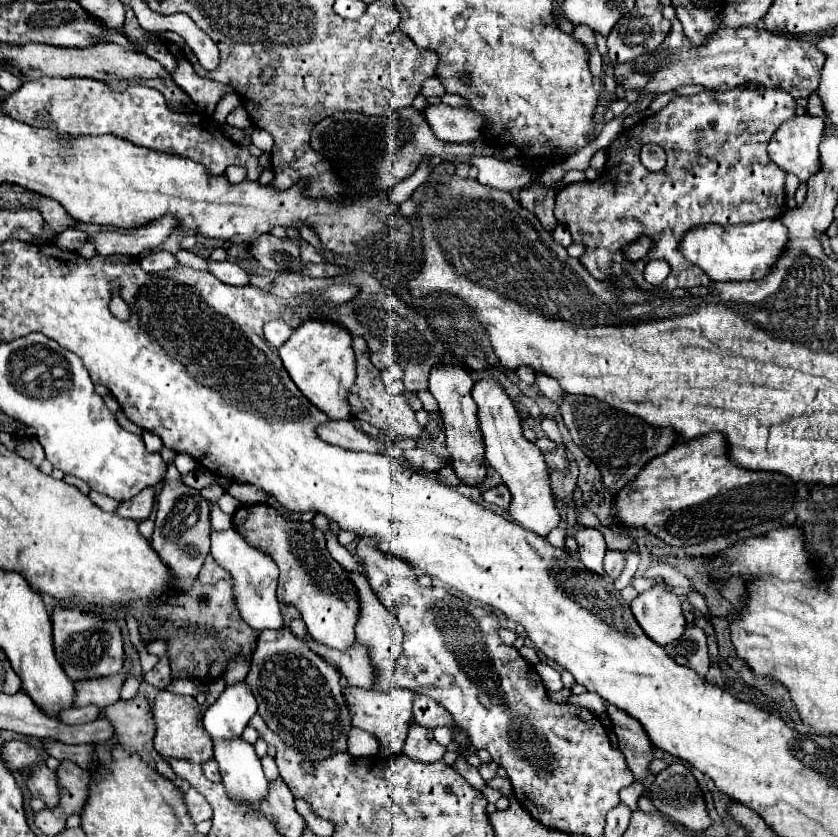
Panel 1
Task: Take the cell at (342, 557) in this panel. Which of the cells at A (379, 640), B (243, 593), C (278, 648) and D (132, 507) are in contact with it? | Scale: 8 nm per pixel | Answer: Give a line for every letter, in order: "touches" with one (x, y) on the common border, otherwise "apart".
A: touches (355, 571)
B: apart
C: apart
D: apart

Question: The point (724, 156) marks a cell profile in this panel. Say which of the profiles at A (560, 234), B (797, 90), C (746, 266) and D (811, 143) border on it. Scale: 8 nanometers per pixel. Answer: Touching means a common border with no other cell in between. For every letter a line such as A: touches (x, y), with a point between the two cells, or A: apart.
A: touches (568, 228)
B: touches (757, 87)
C: touches (720, 224)
D: touches (767, 145)

